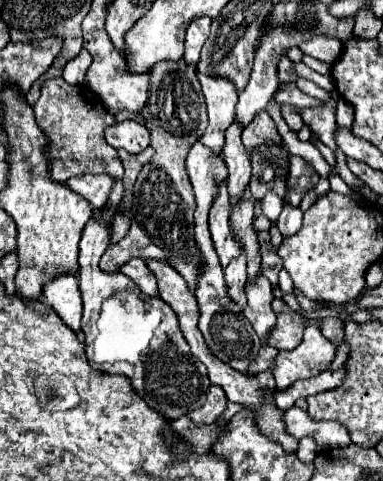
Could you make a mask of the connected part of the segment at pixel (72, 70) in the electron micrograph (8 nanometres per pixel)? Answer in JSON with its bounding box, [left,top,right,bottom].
[63,50,91,84]

